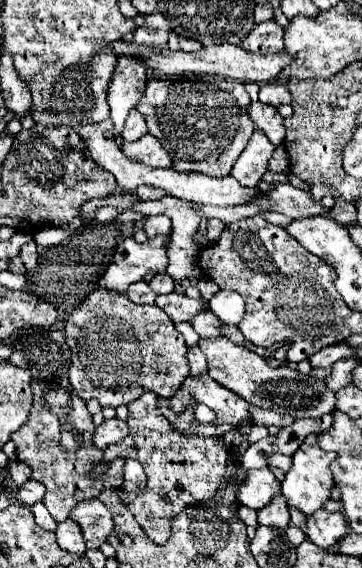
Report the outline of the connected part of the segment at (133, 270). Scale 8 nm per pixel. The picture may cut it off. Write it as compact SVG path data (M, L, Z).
M158 235L156 239L150 239L148 243L140 245L132 237L124 239L118 247L116 253L98 281L98 287L116 291L116 293L126 293L132 283L142 281L142 277L148 271L158 271L164 273L168 265L166 257L166 235Z

